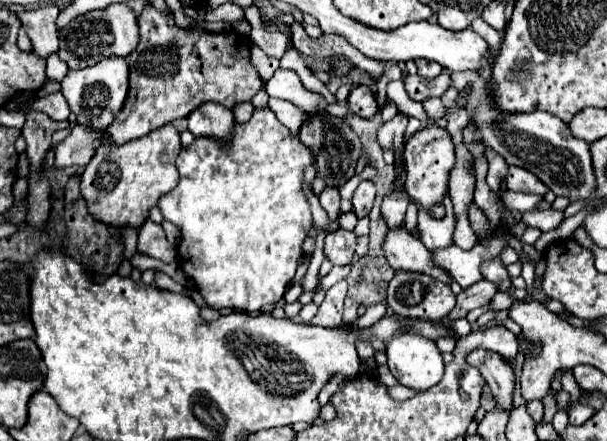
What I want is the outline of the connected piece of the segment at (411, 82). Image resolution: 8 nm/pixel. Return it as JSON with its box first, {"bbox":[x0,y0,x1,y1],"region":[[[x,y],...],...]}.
{"bbox":[405,71,451,103],"region":[[[443,71],[435,79],[425,79],[421,75],[409,75],[405,79],[405,89],[413,101],[423,103],[429,97],[441,97],[451,85],[450,71]]]}

